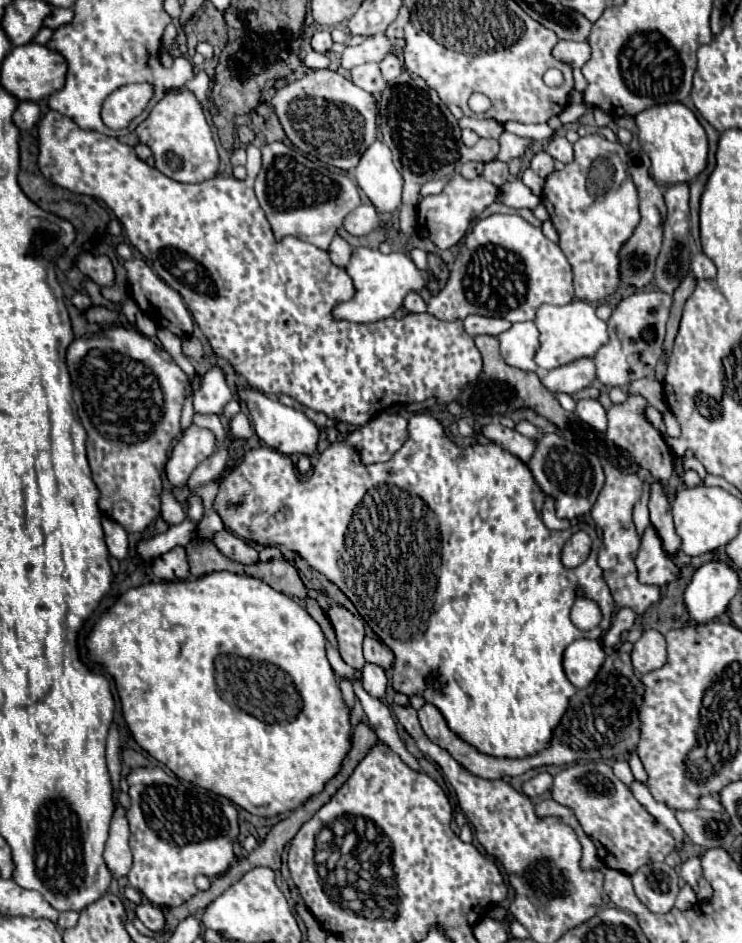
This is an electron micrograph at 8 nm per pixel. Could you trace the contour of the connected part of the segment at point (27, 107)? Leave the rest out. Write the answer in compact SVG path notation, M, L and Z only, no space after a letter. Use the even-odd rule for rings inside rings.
M22 101L14 113L14 123L22 131L32 129L38 123L38 119L40 119L40 107L34 101Z

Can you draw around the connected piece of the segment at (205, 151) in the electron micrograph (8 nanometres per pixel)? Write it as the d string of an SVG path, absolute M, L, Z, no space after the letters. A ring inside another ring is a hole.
M188 91L164 95L164 99L160 99L150 115L136 127L136 135L140 143L150 147L156 159L156 169L174 181L200 183L212 179L218 171L218 151L210 125L204 117L202 105Z

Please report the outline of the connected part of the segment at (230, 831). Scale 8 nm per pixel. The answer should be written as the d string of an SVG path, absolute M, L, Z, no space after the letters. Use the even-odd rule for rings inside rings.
M138 767L128 775L128 795L130 807L126 809L126 819L130 827L130 849L134 855L132 869L128 873L128 883L138 889L150 903L158 907L176 907L186 903L196 895L194 877L206 875L216 877L228 871L234 853L232 845L238 838L238 811L228 799L216 797L210 791L196 787L178 777L170 777L160 767Z

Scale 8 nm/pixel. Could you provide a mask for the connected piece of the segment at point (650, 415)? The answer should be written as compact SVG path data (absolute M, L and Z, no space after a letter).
M646 407L646 409L644 409L644 417L652 423L652 427L654 427L656 431L660 431L660 433L666 437L666 427L664 427L664 421L662 421L660 411L656 411L654 407Z

